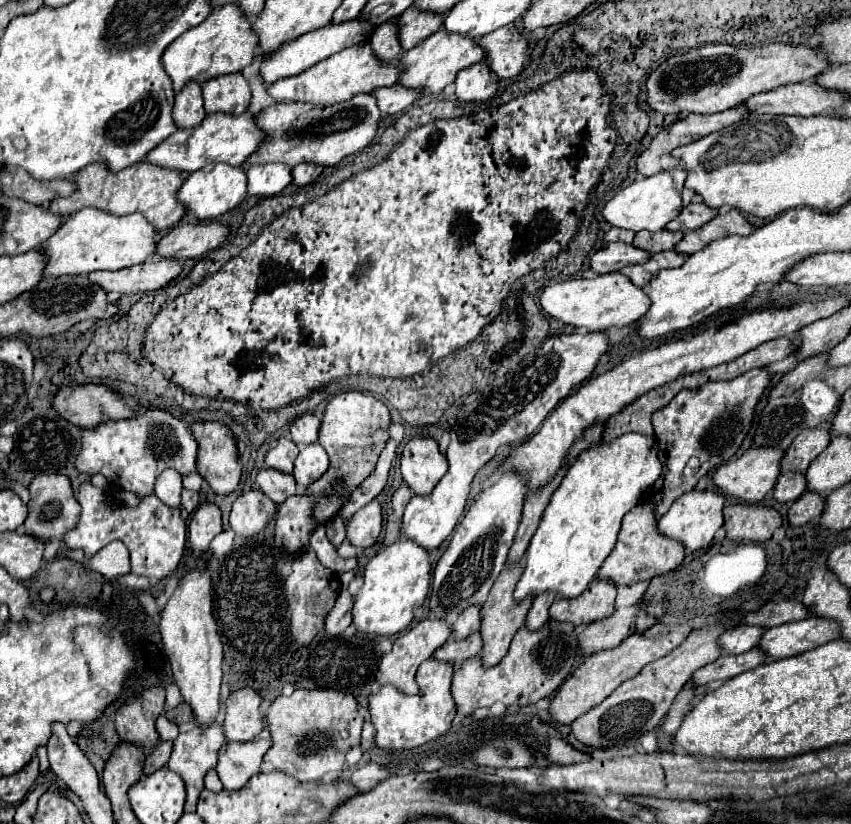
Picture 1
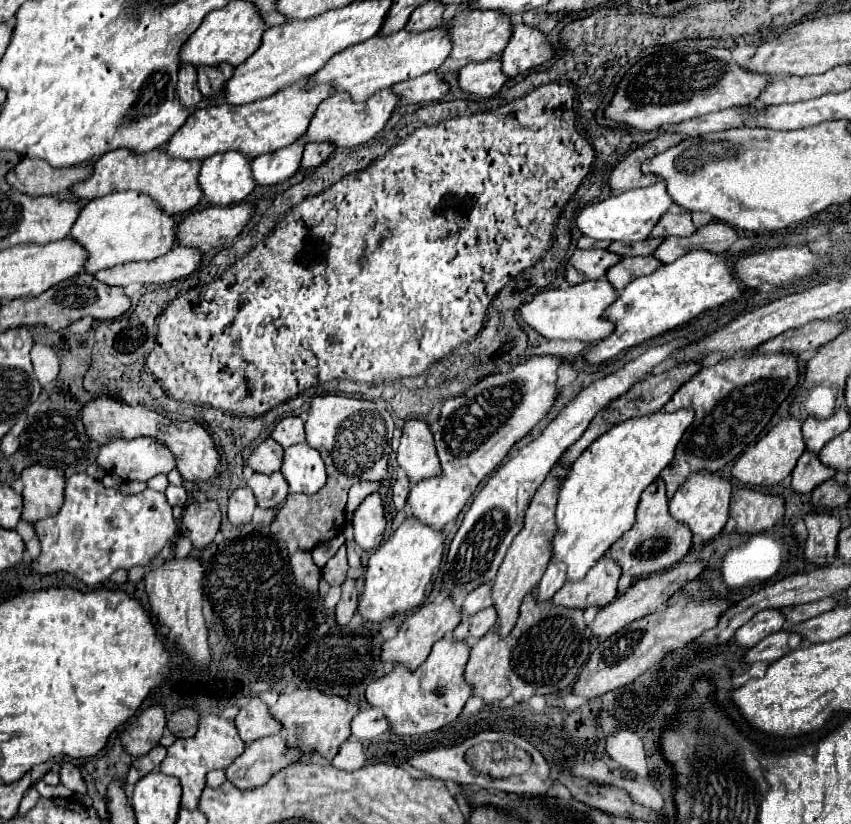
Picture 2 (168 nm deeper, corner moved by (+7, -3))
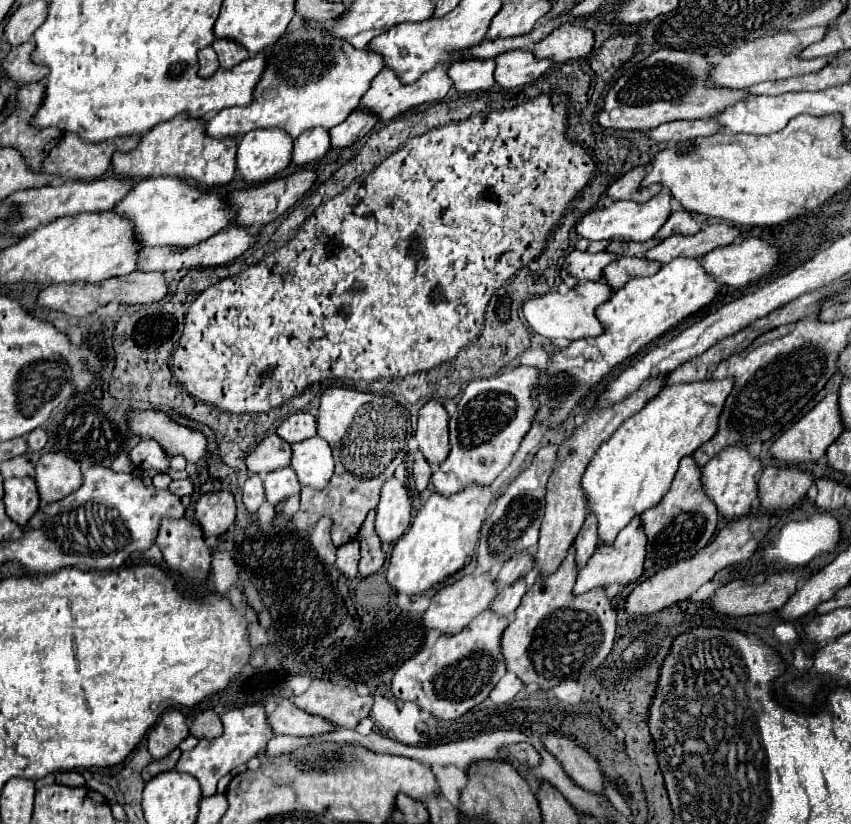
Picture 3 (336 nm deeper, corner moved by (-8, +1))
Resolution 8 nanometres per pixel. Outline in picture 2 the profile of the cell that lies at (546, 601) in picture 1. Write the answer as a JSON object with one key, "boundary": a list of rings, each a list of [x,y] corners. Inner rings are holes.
{"boundary":[[[550,563],[538,589],[536,589],[536,597],[538,601],[548,601],[554,597],[554,593],[566,583],[564,579],[564,567],[560,567],[560,563]]]}

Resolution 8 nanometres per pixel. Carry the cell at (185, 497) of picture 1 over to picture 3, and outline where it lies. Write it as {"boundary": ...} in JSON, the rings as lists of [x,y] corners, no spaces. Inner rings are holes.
{"boundary":[[[183,479],[183,481],[173,481],[169,485],[169,491],[177,497],[183,497],[183,495],[193,495],[193,481],[191,479]]]}

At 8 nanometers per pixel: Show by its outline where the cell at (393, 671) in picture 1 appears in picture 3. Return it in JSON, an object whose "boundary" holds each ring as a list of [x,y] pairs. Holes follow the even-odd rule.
{"boundary":[[[465,575],[463,579],[439,589],[433,597],[431,597],[431,605],[423,615],[423,627],[425,629],[437,629],[443,635],[455,635],[459,633],[463,627],[467,627],[467,623],[471,619],[475,619],[481,611],[485,611],[489,607],[489,603],[495,597],[495,583],[493,579],[489,579],[489,575]]]}

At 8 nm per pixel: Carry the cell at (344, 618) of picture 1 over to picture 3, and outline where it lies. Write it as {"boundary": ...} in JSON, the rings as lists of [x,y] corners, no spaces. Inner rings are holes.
{"boundary":[[[371,509],[367,513],[367,519],[357,537],[357,541],[361,545],[361,561],[359,561],[359,577],[361,579],[375,575],[385,563],[385,555],[381,551],[381,541],[373,529],[373,521],[375,521],[375,509]]]}

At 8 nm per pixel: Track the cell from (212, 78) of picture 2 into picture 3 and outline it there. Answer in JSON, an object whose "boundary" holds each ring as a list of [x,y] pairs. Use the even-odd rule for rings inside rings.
{"boundary":[[[215,39],[211,43],[211,47],[215,49],[215,53],[219,57],[219,65],[223,69],[233,69],[235,65],[239,65],[241,61],[245,61],[249,57],[245,47],[239,47],[239,43],[227,43],[227,39]]]}

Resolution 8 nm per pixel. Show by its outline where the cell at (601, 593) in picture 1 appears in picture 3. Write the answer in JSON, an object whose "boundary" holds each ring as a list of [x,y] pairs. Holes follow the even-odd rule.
{"boundary":[[[633,519],[623,531],[619,531],[619,535],[615,539],[615,547],[607,547],[607,551],[593,553],[593,557],[587,561],[587,567],[583,567],[583,571],[579,571],[573,593],[581,595],[595,587],[609,587],[613,583],[629,585],[631,581],[639,579],[639,575],[643,573],[645,543],[647,543],[647,539],[643,539],[643,531],[639,531],[639,519]]]}

